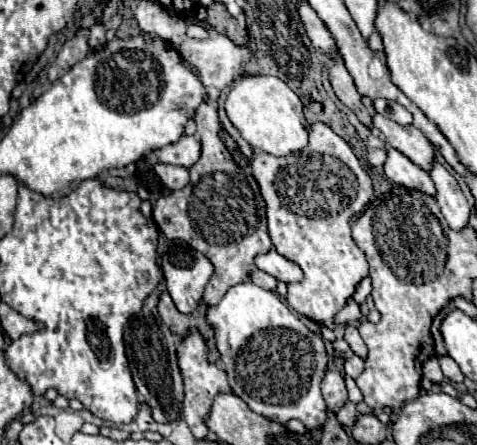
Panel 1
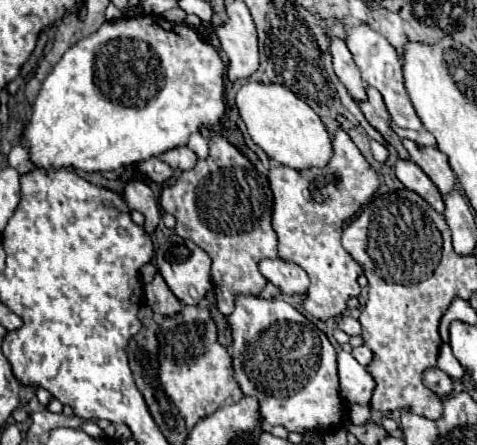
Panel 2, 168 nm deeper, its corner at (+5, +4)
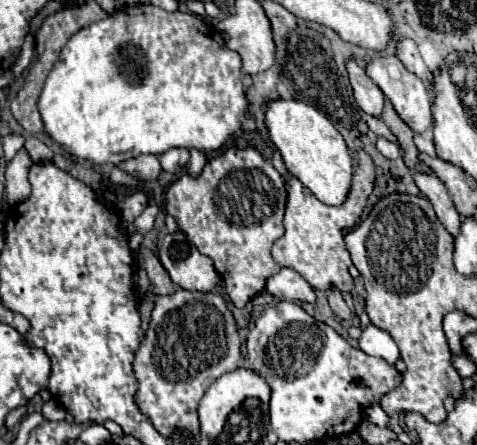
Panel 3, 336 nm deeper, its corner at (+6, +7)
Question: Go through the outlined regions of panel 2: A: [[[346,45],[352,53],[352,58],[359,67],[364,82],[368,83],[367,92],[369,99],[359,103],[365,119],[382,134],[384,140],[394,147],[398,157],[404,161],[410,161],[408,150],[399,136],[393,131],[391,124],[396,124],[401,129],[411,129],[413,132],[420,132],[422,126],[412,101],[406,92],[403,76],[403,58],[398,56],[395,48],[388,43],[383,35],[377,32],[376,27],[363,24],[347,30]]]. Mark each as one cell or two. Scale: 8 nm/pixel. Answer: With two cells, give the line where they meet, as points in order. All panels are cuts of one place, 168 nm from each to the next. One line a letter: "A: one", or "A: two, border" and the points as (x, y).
A: two, border (369, 87), (373, 86), (381, 95), (392, 122)

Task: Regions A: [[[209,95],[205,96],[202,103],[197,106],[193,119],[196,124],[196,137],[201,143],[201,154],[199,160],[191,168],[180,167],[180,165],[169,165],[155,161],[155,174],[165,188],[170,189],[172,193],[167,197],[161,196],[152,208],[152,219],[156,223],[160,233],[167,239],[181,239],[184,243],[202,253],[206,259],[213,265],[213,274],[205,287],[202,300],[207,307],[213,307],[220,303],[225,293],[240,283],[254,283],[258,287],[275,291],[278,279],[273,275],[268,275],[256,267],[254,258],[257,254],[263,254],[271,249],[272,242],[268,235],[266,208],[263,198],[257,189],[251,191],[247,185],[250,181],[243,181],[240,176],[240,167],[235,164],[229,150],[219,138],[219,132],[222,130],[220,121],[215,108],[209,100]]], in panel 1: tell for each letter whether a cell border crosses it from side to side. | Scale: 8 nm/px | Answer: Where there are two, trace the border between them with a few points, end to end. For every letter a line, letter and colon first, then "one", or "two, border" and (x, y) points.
A: two, border (189, 170), (188, 183), (172, 192)

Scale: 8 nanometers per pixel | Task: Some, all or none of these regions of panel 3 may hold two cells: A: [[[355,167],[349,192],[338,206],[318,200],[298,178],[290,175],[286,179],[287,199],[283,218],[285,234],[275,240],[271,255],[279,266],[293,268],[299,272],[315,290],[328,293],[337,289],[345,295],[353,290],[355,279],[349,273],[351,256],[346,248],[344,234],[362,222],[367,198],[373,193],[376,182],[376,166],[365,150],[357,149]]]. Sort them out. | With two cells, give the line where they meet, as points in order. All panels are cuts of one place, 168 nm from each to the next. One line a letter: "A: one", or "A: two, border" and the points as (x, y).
A: one

